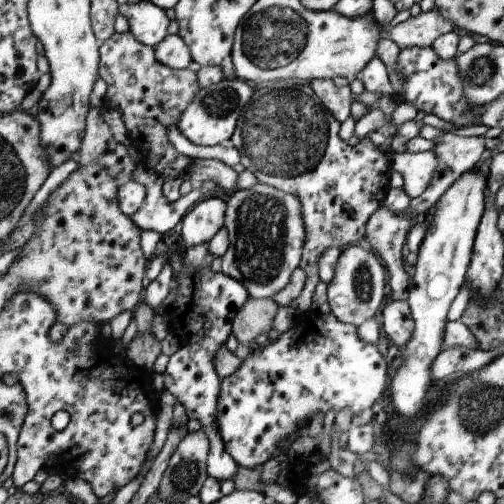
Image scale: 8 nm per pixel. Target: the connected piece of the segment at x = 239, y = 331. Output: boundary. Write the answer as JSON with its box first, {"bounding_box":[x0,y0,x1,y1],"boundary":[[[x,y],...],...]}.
{"bounding_box":[231,297,278,345],"boundary":[[[248,297],[238,308],[232,322],[231,333],[237,343],[245,345],[260,333],[268,332],[278,304],[271,298],[254,299]]]}

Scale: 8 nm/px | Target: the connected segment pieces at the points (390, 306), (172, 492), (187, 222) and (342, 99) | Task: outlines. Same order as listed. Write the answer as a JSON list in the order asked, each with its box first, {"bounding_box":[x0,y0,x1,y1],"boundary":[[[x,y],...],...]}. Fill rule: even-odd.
[{"bounding_box":[381,298,414,351],"boundary":[[[387,298],[381,310],[381,322],[381,328],[392,344],[392,351],[399,350],[411,339],[414,320],[405,301],[393,301]]]},{"bounding_box":[158,429,208,503],"boundary":[[[201,429],[194,432],[187,432],[177,443],[173,454],[169,457],[167,468],[163,471],[158,486],[158,497],[174,503],[190,496],[195,496],[207,477],[205,461],[208,448],[208,440]]]},{"bounding_box":[173,197,225,246],"boundary":[[[211,197],[197,202],[183,215],[173,238],[183,240],[185,246],[208,244],[224,226],[225,209],[225,202],[219,198]]]},{"bounding_box":[308,77,352,124],"boundary":[[[333,77],[330,79],[313,79],[308,84],[318,96],[321,104],[327,108],[339,124],[345,120],[345,117],[349,116],[352,96],[348,85],[349,80],[343,77]]]}]

